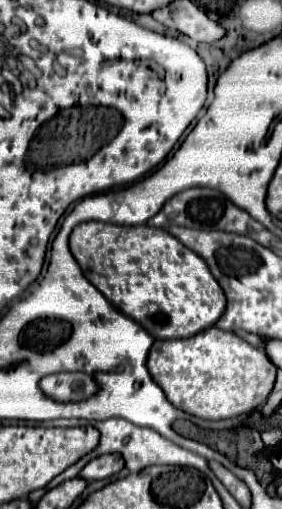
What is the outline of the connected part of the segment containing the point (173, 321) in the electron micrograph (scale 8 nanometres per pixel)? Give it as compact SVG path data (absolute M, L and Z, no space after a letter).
M87 221L73 229L71 253L83 269L83 275L125 315L135 319L141 327L145 327L155 339L187 339L193 337L217 323L217 319L225 313L225 293L207 263L195 255L189 247L177 241L171 233L159 227L149 225L111 225L101 221Z

